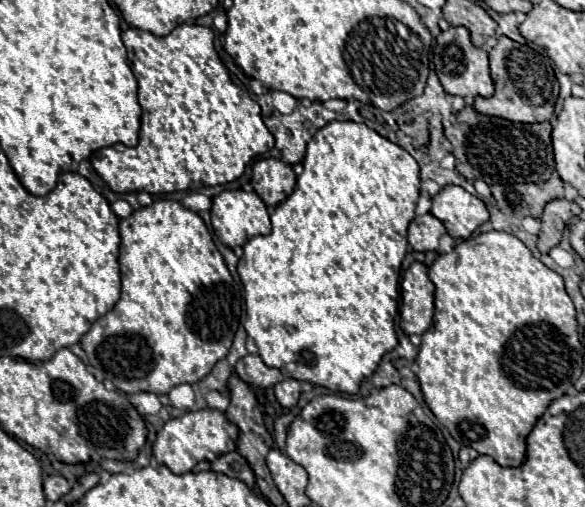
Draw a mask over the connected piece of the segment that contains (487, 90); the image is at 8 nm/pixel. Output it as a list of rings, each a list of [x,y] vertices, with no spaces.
[[[451,26],[449,30],[437,36],[437,44],[433,48],[433,64],[445,92],[455,96],[491,96],[493,94],[493,80],[489,76],[487,52],[471,44],[469,32],[463,26],[455,26],[455,28]]]

